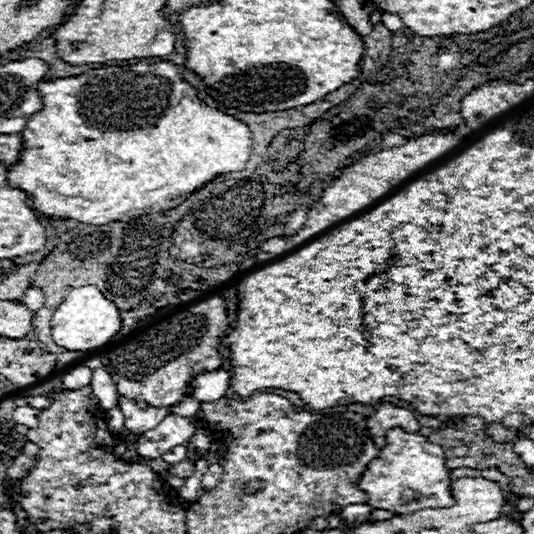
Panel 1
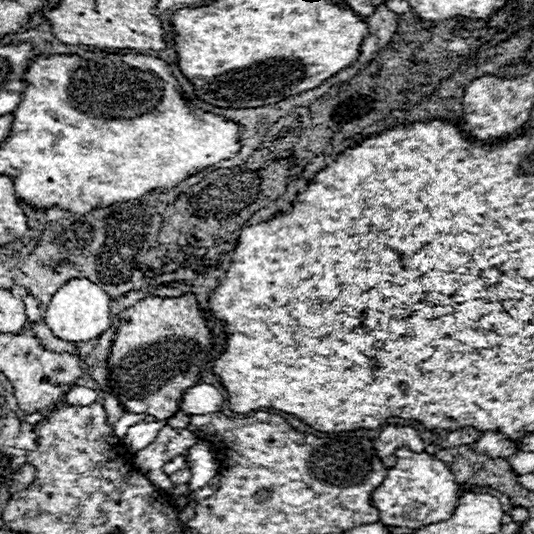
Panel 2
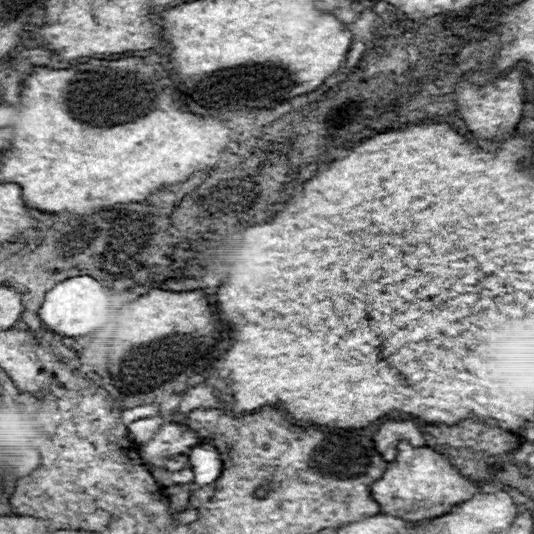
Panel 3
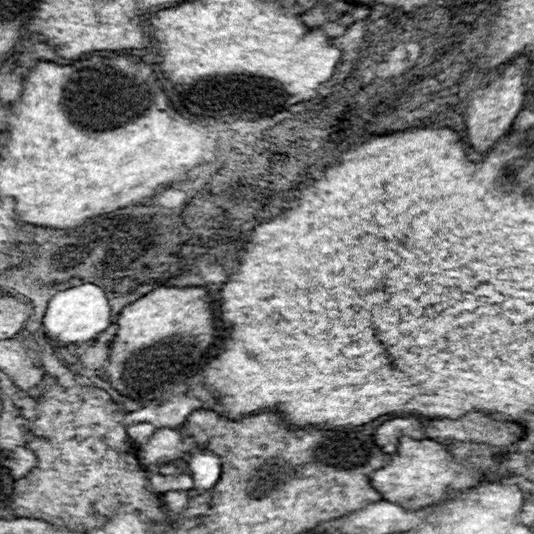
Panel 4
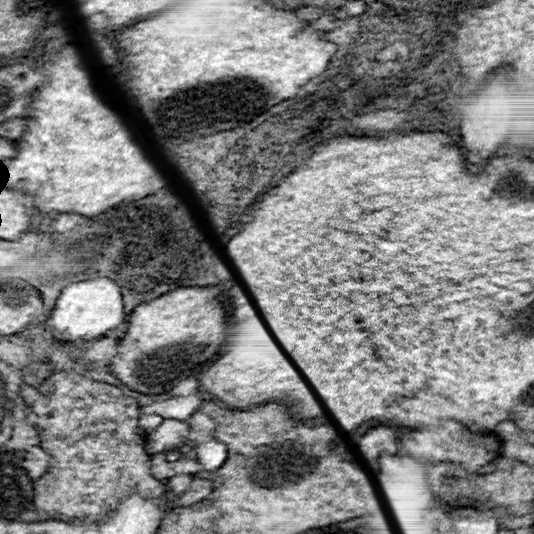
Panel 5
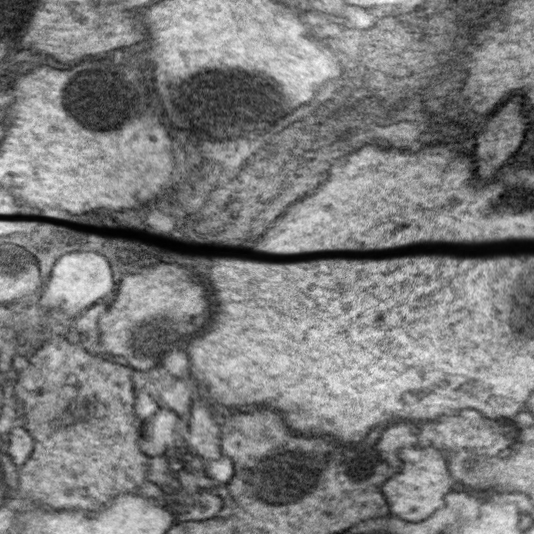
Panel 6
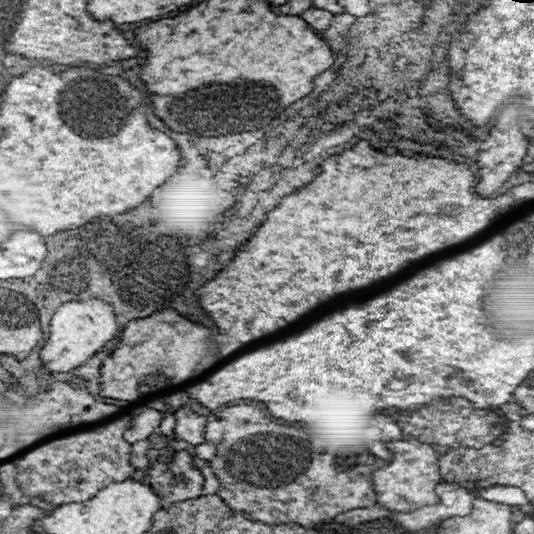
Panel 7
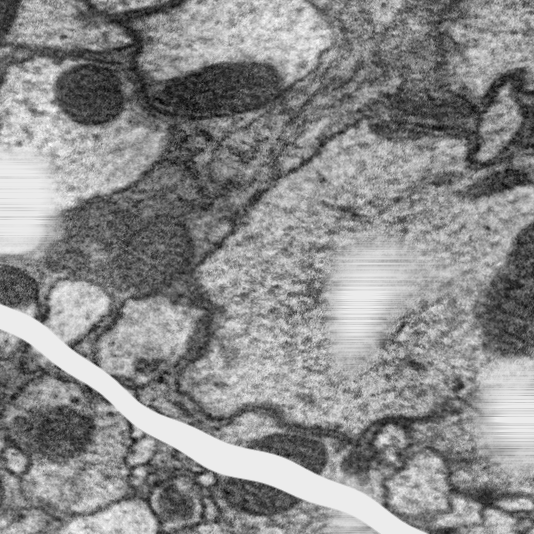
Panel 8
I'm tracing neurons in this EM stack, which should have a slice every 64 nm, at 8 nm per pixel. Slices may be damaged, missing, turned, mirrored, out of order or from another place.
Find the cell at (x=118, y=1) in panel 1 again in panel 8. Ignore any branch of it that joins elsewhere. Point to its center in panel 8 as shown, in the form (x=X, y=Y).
(x=50, y=16)

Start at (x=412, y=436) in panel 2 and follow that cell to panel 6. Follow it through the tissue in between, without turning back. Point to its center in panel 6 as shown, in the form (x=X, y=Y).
(x=393, y=439)

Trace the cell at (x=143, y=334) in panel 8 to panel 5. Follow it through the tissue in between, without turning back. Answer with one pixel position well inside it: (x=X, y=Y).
(x=169, y=339)

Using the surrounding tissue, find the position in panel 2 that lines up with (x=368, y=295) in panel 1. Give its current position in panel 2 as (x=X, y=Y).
(x=371, y=315)

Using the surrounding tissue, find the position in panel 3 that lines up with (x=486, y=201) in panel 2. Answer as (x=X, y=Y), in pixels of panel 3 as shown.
(x=493, y=192)

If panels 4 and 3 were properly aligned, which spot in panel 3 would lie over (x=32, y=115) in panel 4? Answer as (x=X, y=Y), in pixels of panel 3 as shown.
(x=31, y=113)

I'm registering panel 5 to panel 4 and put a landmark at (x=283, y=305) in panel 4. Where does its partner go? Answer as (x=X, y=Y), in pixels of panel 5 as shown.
(x=268, y=304)

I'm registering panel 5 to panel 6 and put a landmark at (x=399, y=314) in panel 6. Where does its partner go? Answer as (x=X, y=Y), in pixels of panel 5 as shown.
(x=379, y=318)

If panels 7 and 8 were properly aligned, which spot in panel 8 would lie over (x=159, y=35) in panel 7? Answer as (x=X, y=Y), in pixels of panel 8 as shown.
(x=159, y=24)

